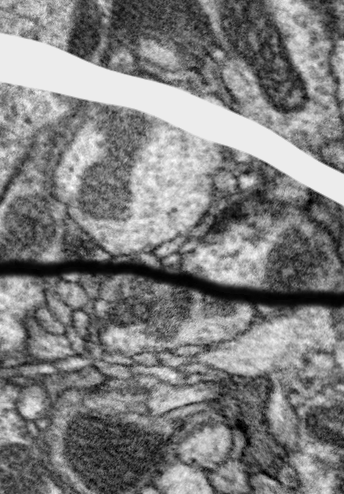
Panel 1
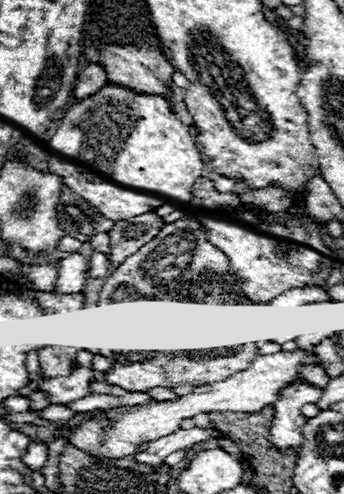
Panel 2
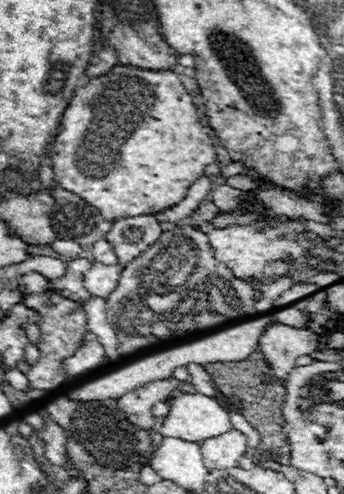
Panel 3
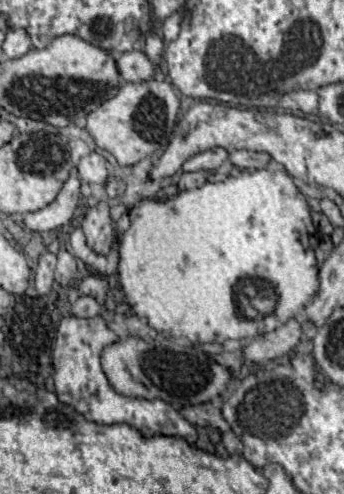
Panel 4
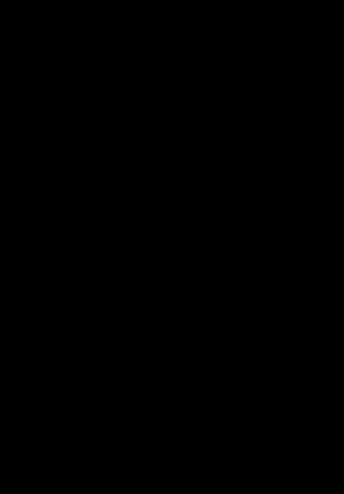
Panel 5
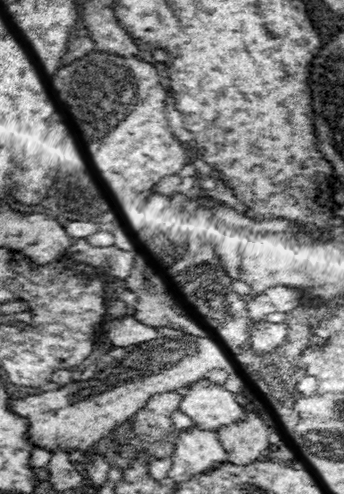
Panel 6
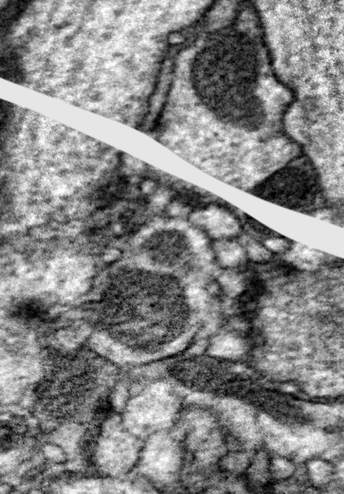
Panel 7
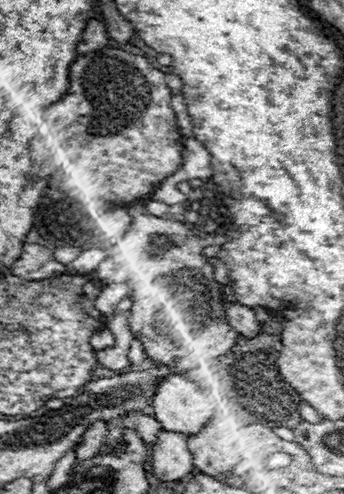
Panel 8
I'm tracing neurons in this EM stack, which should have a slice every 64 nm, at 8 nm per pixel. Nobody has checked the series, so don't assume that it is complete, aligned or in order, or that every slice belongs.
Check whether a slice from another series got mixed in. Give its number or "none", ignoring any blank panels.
4

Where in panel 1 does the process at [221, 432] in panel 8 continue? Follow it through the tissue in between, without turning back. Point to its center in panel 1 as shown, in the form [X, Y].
[233, 482]

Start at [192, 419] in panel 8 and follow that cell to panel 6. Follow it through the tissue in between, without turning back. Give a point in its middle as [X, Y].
[212, 408]

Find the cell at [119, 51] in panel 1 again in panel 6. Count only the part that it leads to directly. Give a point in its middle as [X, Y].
[78, 47]

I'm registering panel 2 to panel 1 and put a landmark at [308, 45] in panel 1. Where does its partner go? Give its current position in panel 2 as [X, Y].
[273, 79]

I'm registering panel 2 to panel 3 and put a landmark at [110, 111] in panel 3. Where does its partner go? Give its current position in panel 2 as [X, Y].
[99, 127]

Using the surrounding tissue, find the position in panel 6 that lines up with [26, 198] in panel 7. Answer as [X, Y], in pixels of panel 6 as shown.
[300, 192]

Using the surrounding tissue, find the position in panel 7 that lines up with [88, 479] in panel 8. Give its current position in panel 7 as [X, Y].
[250, 464]

